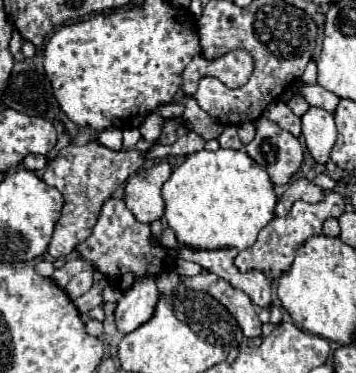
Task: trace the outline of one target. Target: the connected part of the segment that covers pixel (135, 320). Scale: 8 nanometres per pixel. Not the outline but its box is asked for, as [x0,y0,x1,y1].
[115,277,157,333]

